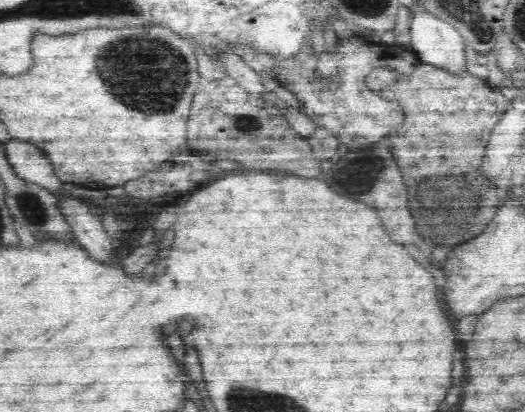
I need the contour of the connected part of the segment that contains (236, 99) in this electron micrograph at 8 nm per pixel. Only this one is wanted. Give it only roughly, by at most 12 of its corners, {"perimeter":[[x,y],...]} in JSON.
{"perimeter":[[232,77],[192,93],[184,147],[320,175],[321,159]]}

